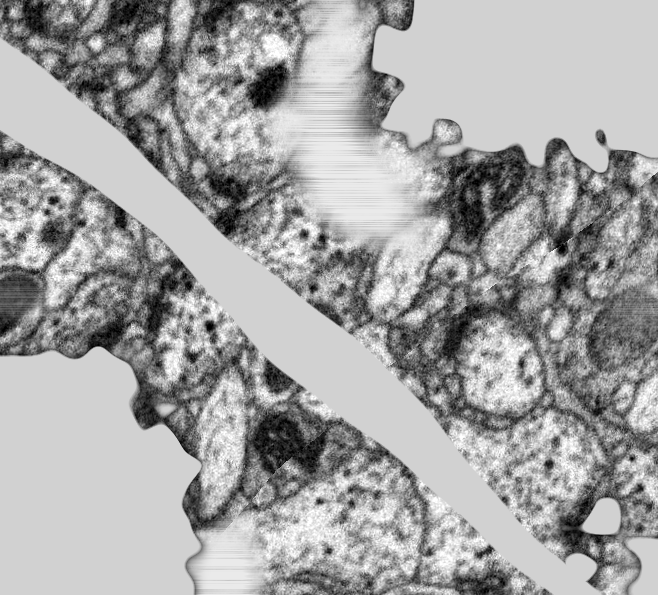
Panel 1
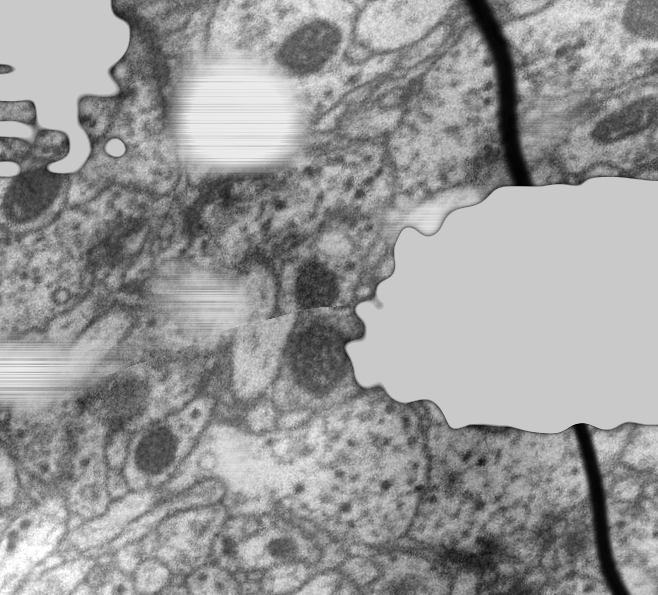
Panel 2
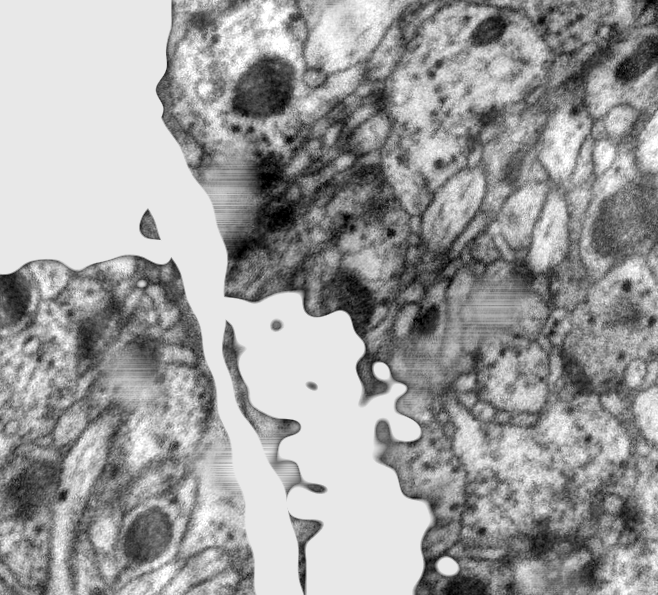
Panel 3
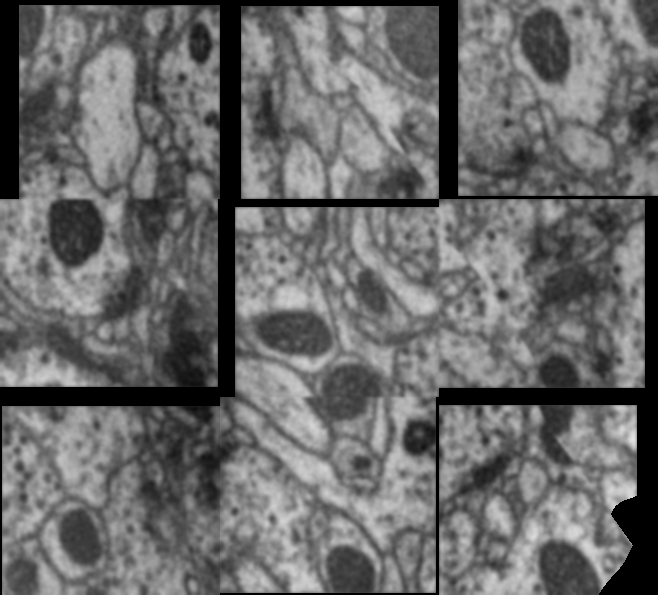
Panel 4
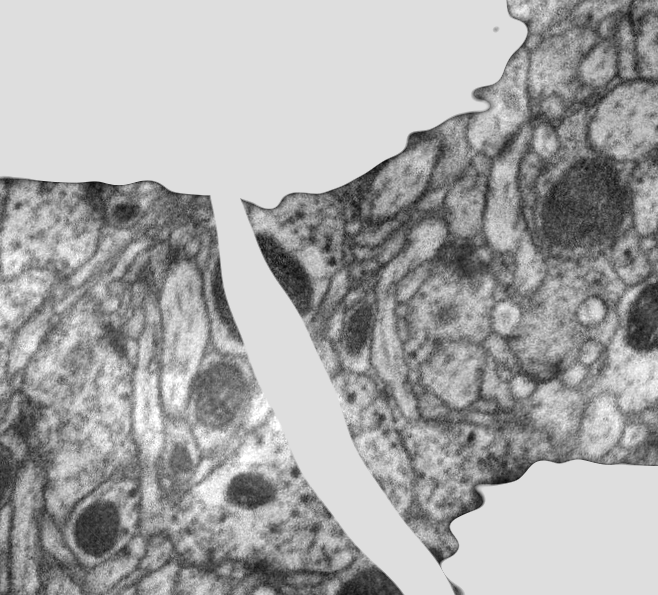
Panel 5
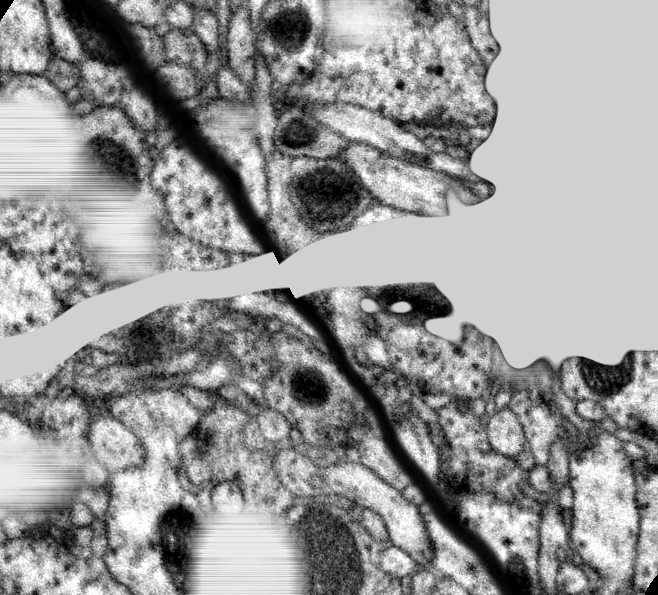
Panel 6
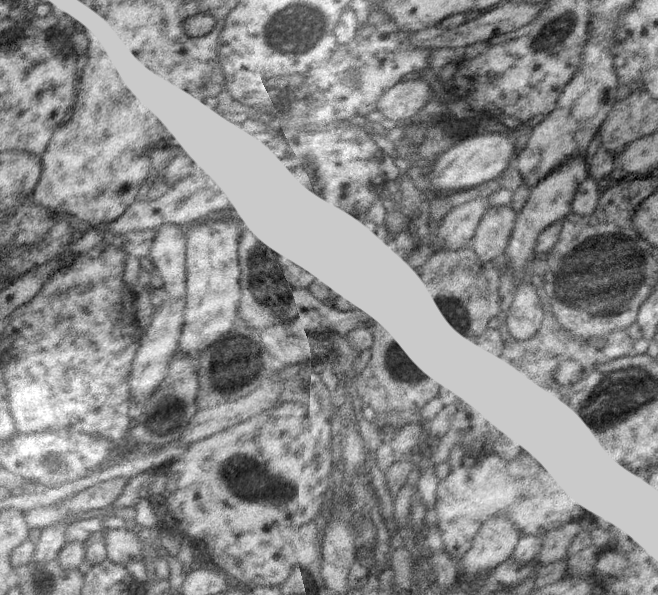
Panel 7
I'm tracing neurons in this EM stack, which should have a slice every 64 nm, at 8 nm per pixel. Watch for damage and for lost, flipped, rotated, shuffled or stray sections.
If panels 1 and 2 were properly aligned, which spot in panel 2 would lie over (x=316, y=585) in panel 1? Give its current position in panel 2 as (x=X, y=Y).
(x=301, y=525)

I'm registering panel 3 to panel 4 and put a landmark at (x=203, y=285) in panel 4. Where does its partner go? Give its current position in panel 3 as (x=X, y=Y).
(x=321, y=217)

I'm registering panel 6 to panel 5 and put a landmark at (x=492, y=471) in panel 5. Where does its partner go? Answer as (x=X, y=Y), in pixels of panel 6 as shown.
(x=149, y=336)

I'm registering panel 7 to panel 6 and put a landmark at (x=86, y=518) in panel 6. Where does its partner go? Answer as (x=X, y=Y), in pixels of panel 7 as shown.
(x=577, y=539)

